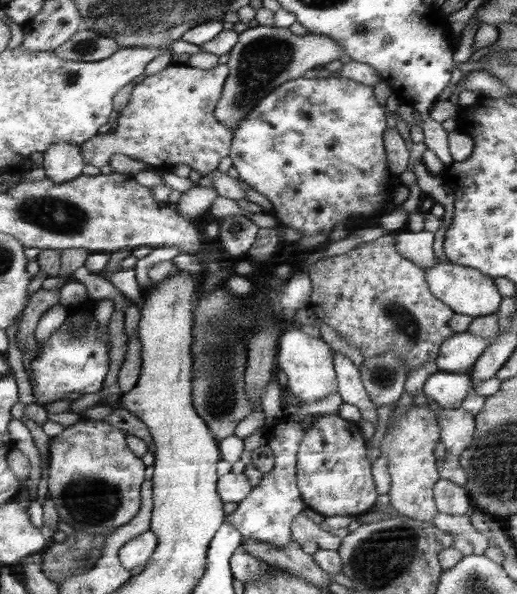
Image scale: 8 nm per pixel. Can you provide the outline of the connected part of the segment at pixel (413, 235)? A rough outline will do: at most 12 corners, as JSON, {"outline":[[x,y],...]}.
{"outline":[[394,231],[399,252],[421,269],[436,261],[434,233]]}

